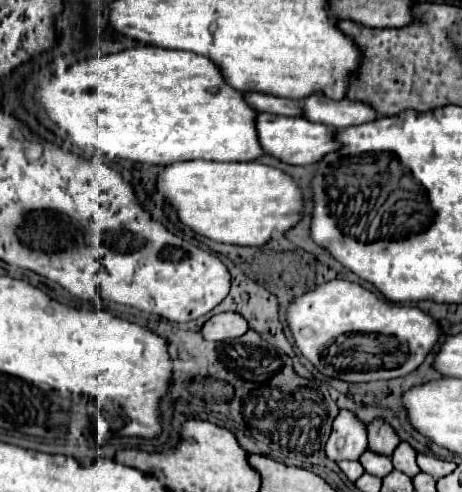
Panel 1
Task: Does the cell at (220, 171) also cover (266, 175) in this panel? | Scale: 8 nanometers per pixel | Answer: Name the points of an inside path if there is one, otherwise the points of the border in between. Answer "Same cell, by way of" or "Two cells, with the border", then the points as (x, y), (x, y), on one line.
Same cell, by way of (257, 180)

